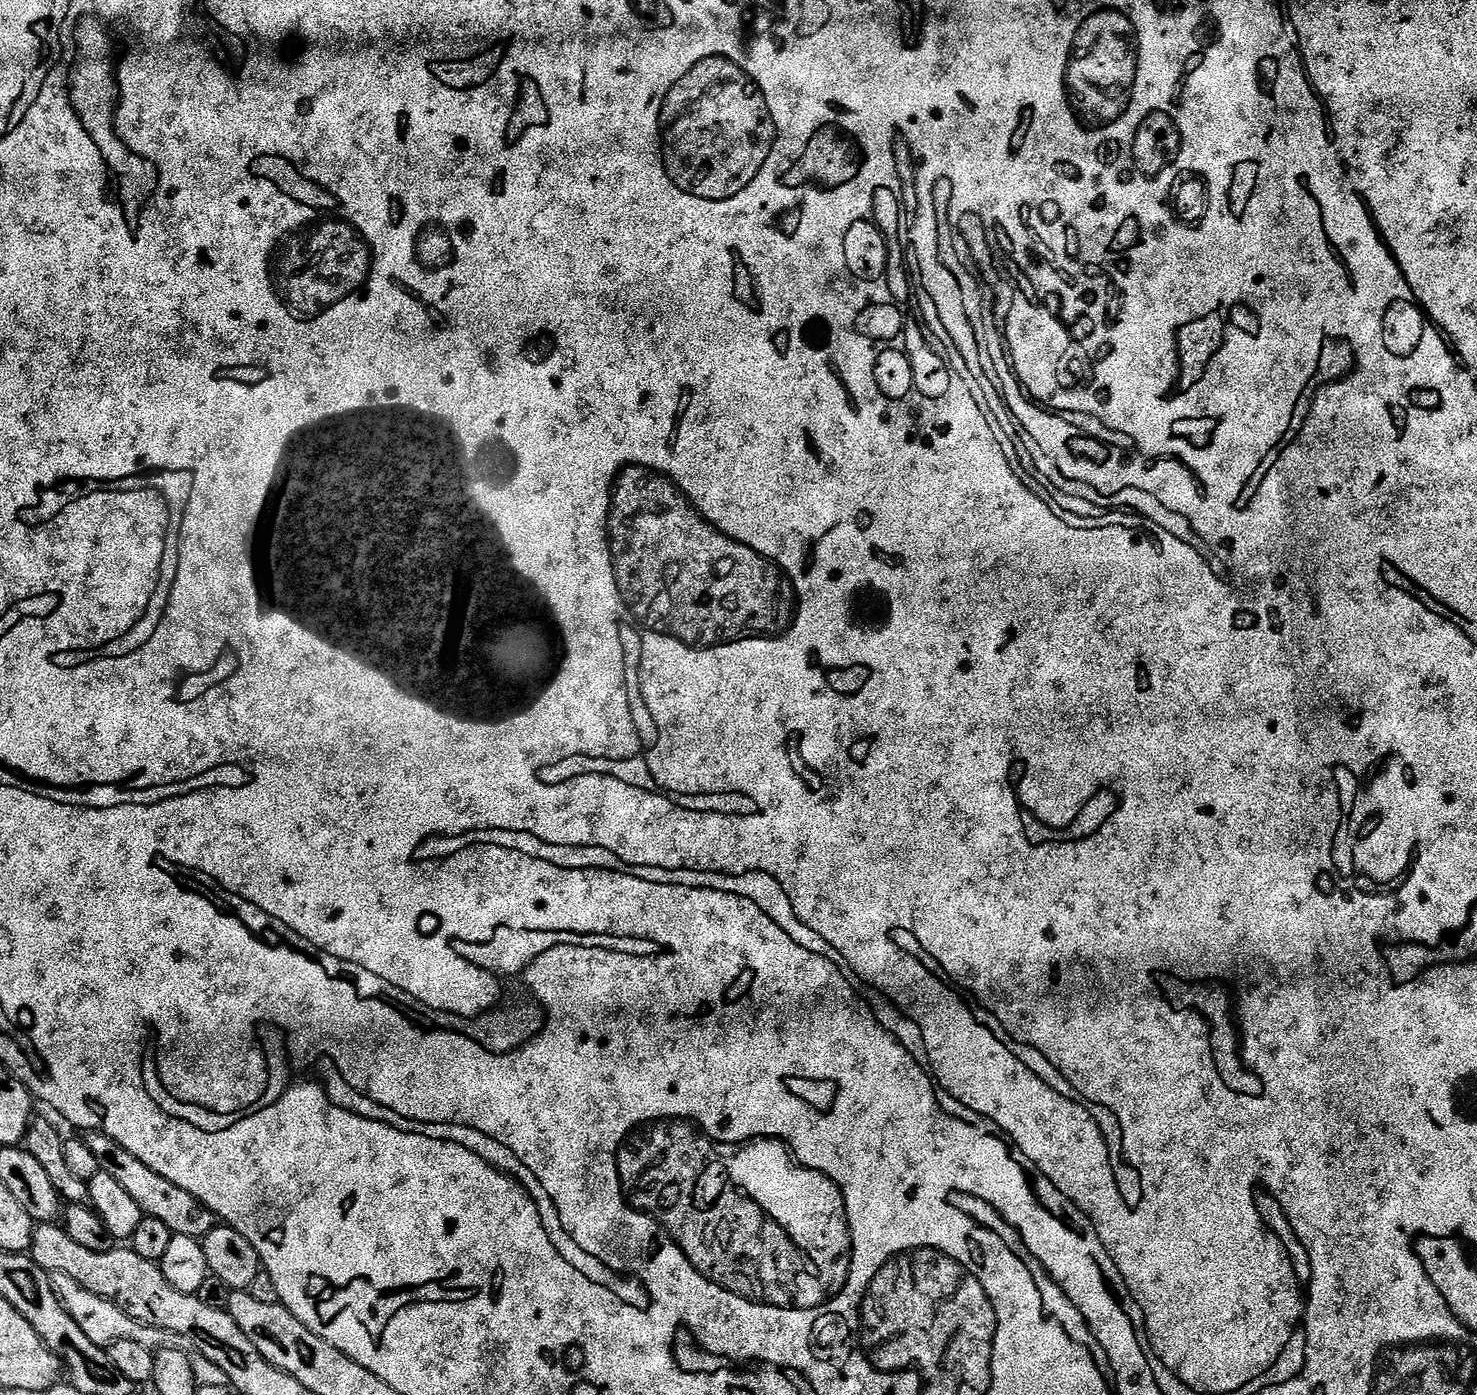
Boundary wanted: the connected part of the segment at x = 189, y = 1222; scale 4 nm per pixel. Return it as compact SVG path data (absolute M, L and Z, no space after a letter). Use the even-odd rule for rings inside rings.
M85 1132L82 1139L86 1142L86 1146L90 1146L91 1152L98 1157L98 1166L101 1172L114 1177L129 1192L130 1198L134 1198L134 1202L138 1202L138 1206L144 1211L145 1216L159 1218L165 1226L170 1226L174 1236L189 1236L203 1241L204 1236L210 1234L212 1228L217 1227L216 1215L202 1202L198 1202L198 1198L194 1198L194 1194L186 1194L186 1190L182 1190L182 1186L174 1186L174 1182L162 1178L162 1174L154 1174L154 1170L150 1170L150 1166L146 1166L146 1162L138 1162L138 1158L134 1158L134 1154L130 1154L130 1150L122 1150L122 1146L118 1146L118 1142L114 1142L114 1138L101 1132Z

